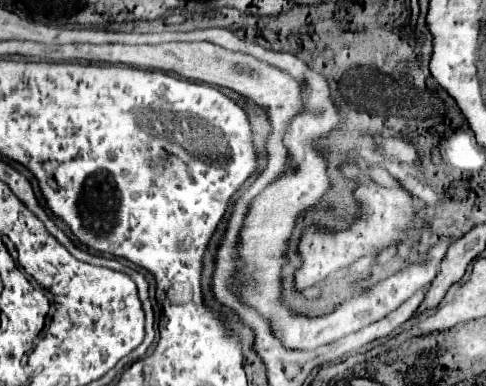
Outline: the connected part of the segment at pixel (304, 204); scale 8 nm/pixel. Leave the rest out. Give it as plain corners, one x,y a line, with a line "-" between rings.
44,25
44,43
164,43
164,41
210,41
210,43
218,43
226,49
234,49
234,51
242,51
242,53
250,53
258,59
264,59
266,63
272,63
284,71
288,71
290,75
294,75
302,85
304,85
304,97
306,103
310,103
308,107
314,109
320,115
302,115
296,117
284,137
286,147
290,149
294,161
298,163
298,171
294,175
284,177
282,181
276,181
274,185
270,185
266,191
262,191
252,207
250,213
246,217
246,225
242,231
242,239
240,239
240,257
248,263
248,271
252,271
256,275
256,291
254,285
244,285
238,283
236,289
240,293
240,297
246,303
252,303
258,307
258,311
268,317
270,321
274,321
274,329
276,333
282,337
284,345
290,349
314,349
320,345
326,345
330,341
336,341
348,333
354,333
382,317
386,317
390,311
394,311
396,307
400,307
414,291
418,291
422,285
426,285
428,281
432,281
440,269
440,263
444,259
444,253
448,251
450,243
456,241
456,237
448,237
438,241
436,245
432,245
426,255
424,261
420,263
412,263
406,269
390,275
384,281
378,281
374,285
370,285
368,289
360,291
354,297
348,297
348,301
342,301
338,305
334,305
334,309
326,315
320,317
308,317
308,315
300,315
296,311
292,311
284,301
282,301
282,267
288,261
286,251
296,227
296,221
308,213
316,203
320,203
320,199
324,197
324,193
328,191
330,179
328,179
328,159
324,149
318,145
318,139
330,131
334,131
340,123
340,111
334,105
332,93
330,93
330,83
324,75
316,73
314,69
310,69
304,61
300,61
298,57
290,55
290,53
278,53
278,51
270,51
264,49
260,45
248,43
238,39
232,31
228,29
194,29
194,31
164,31
164,33
122,33
122,31
96,31
96,29
60,29
60,27
48,27

